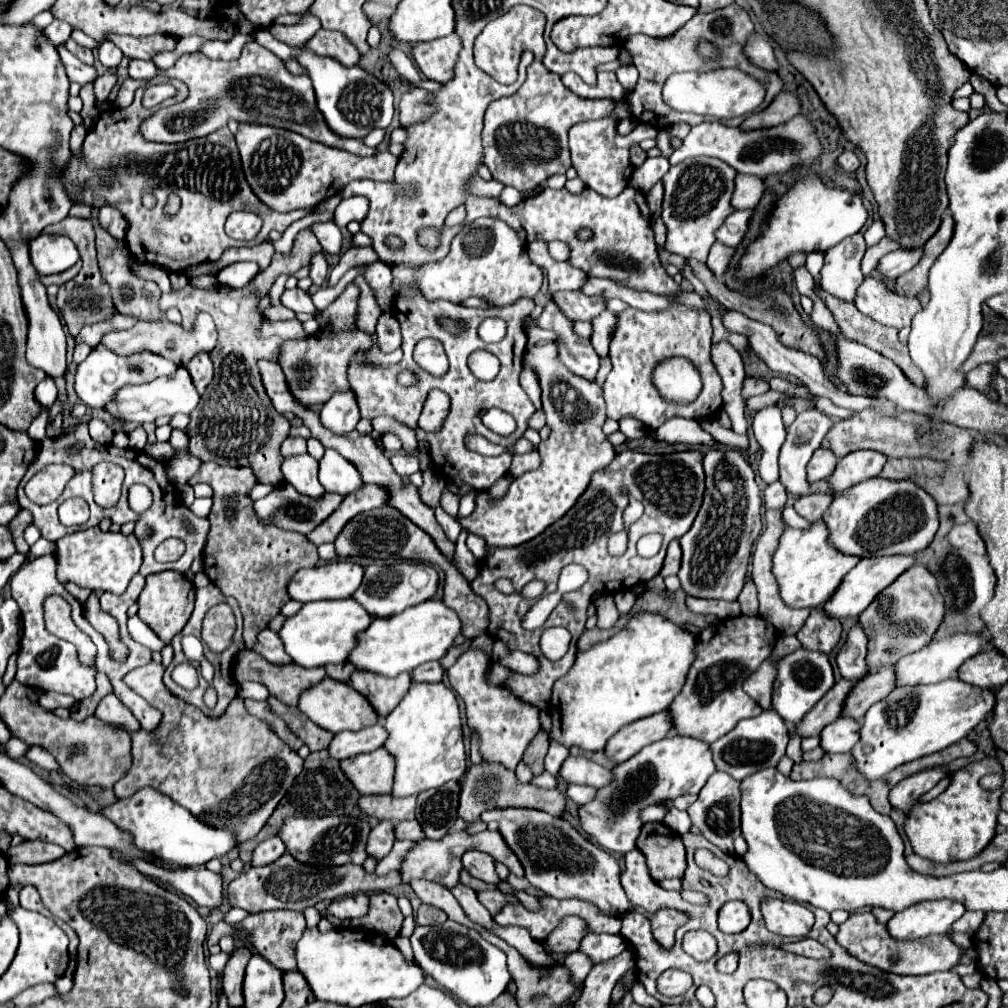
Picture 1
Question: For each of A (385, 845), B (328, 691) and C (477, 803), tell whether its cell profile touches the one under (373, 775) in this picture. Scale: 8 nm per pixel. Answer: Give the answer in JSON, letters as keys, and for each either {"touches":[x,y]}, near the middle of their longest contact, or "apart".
{"A":"apart","B":"apart","C":"apart"}

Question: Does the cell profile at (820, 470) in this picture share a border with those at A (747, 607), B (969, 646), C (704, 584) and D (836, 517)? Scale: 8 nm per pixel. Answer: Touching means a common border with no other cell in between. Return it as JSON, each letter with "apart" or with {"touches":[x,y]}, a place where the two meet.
{"A":"apart","B":"apart","C":"apart","D":"apart"}

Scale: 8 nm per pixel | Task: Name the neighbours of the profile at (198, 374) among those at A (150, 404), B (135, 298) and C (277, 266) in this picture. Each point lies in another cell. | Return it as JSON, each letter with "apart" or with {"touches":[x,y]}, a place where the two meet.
{"A":{"touches":[191,381]},"B":"apart","C":{"touches":[212,373]}}

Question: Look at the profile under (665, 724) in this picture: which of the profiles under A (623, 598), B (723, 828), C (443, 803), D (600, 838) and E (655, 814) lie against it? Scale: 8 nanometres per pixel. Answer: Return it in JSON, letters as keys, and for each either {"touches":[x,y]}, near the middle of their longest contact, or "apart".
{"A":"apart","B":"apart","C":"apart","D":{"touches":[644,747]},"E":"apart"}

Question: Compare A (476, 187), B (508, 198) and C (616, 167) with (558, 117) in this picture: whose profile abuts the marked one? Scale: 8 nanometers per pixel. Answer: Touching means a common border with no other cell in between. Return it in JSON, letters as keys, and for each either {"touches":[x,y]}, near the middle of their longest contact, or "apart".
{"A":{"touches":[499,182]},"B":{"touches":[513,187]},"C":{"touches":[581,122]}}

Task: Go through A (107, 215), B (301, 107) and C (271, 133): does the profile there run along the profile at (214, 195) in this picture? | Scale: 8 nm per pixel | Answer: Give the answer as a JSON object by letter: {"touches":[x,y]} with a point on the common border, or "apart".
{"A":{"touches":[119,211]},"B":{"touches":[173,142]},"C":{"touches":[256,193]}}

